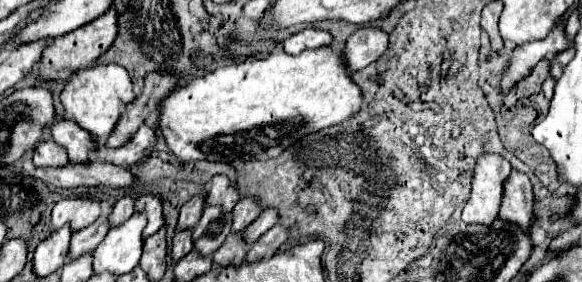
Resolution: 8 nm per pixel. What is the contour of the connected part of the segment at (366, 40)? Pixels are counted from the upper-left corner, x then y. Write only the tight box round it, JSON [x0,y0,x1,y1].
[341,28,389,72]

